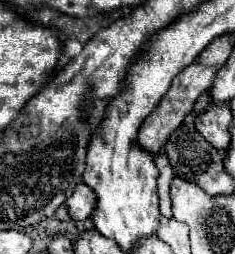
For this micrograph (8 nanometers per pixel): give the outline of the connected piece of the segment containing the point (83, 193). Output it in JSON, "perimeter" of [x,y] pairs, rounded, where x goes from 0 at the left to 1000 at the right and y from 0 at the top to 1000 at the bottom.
{"perimeter":[[[345,717],[336,732],[319,732],[302,780],[285,780],[277,811],[311,866],[370,866],[404,811],[404,756],[379,732],[353,732]]]}

